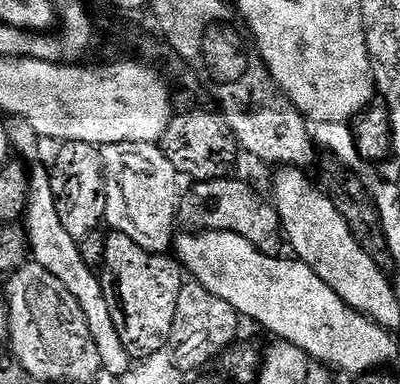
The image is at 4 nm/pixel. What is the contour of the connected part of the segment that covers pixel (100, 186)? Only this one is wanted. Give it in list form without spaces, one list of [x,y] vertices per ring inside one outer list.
[[[62,143],[59,146],[58,156],[54,159],[54,167],[50,171],[52,193],[56,197],[56,213],[60,213],[60,221],[64,229],[68,229],[73,239],[79,240],[88,237],[88,233],[99,230],[106,218],[106,174],[102,160],[102,147],[96,143]]]

